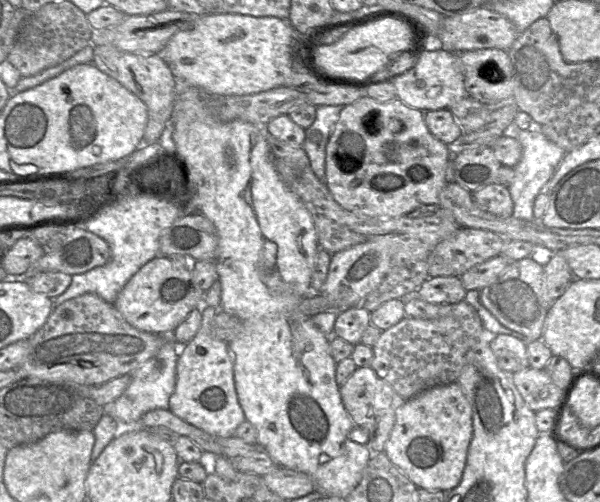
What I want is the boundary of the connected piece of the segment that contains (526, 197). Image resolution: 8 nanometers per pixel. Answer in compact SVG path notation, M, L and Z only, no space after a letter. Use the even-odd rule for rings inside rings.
M514 121L504 130L503 135L517 139L522 146L522 157L513 167L514 178L508 188L513 201L513 216L524 220L535 220L533 215L535 198L545 189L545 185L557 169L566 151L550 141L539 128L522 130L514 124Z

